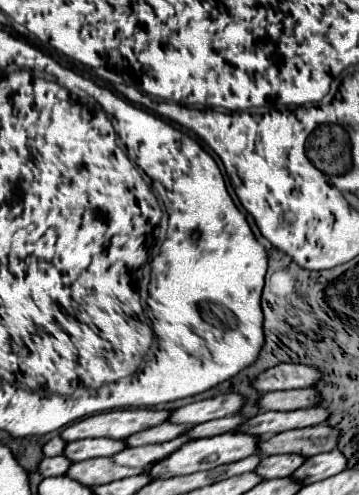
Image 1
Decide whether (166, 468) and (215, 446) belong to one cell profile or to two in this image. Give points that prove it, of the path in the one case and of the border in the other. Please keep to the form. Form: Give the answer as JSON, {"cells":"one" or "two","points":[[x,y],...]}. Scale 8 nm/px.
{"cells":"one","points":[[190,458]]}

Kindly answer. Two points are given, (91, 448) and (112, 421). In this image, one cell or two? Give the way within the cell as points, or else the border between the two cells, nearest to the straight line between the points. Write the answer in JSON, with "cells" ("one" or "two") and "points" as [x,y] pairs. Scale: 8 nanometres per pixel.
{"cells":"two","points":[[68,443],[74,442],[75,440],[104,437],[124,440]]}

